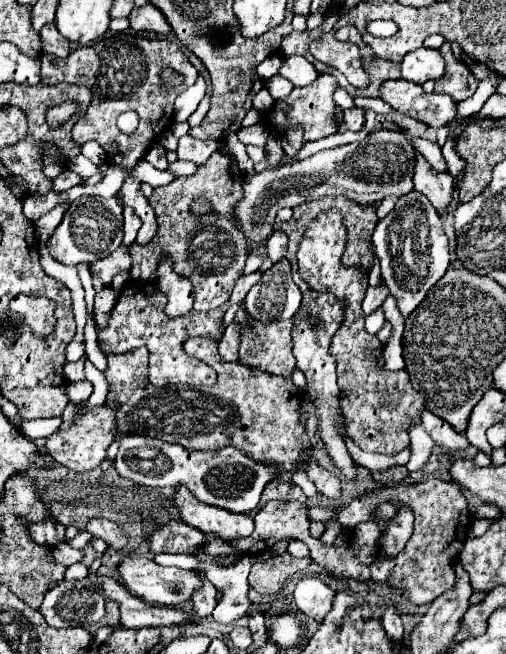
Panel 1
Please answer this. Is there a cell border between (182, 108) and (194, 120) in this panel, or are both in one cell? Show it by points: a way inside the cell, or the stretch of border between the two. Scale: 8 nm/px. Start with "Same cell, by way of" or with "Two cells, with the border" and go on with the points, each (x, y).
Two cells, with the border (187, 121), (188, 118), (196, 111), (200, 102), (203, 100), (204, 96), (207, 93)

